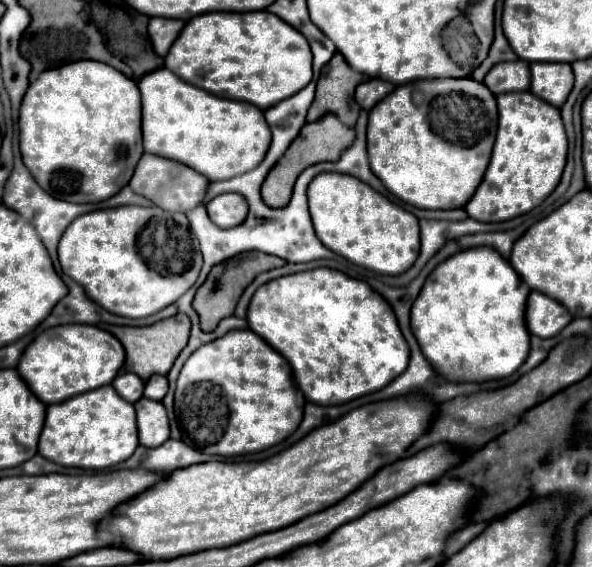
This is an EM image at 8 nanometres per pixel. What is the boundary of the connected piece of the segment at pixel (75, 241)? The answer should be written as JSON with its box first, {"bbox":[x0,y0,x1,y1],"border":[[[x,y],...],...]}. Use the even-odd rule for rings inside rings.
{"bbox":[58,205,202,319],"border":[[[138,205],[100,209],[74,219],[74,223],[70,223],[70,227],[66,227],[66,231],[62,233],[58,245],[58,259],[62,273],[80,283],[86,295],[94,299],[94,303],[114,315],[130,319],[142,319],[172,305],[196,283],[202,269],[202,253],[196,237],[190,231],[186,215],[168,213],[160,207]]]}

